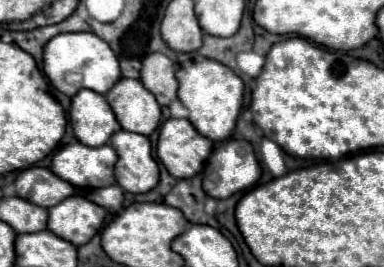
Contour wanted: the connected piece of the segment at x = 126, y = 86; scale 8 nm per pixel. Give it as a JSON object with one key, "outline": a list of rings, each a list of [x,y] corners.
{"outline":[[[120,78],[106,94],[120,126],[128,132],[150,136],[160,124],[160,106],[140,80]]]}

